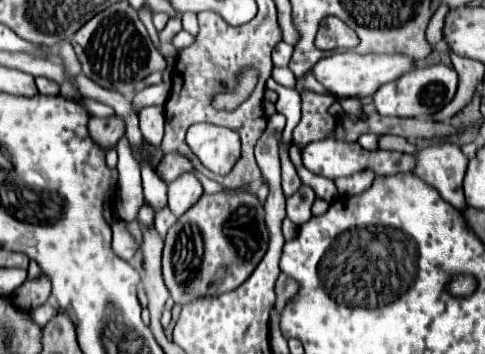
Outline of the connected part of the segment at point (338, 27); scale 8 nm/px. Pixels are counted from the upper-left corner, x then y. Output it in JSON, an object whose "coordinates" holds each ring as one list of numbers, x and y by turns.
{"coordinates":[[326,16,322,18,324,22,318,24,318,32,316,32,316,48,318,50,338,50,338,48,354,48,358,46,358,34,348,28,342,20,338,20,336,16]]}

